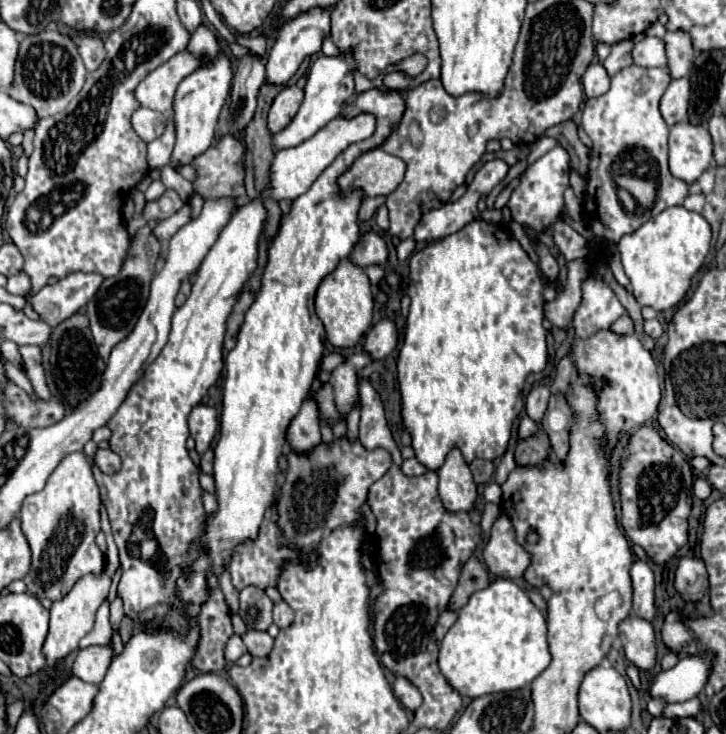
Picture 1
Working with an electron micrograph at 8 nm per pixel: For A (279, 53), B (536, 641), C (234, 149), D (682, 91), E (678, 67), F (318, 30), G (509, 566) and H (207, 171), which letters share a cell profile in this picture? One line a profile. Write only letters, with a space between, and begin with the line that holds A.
A F
B
C H
D
E
G

